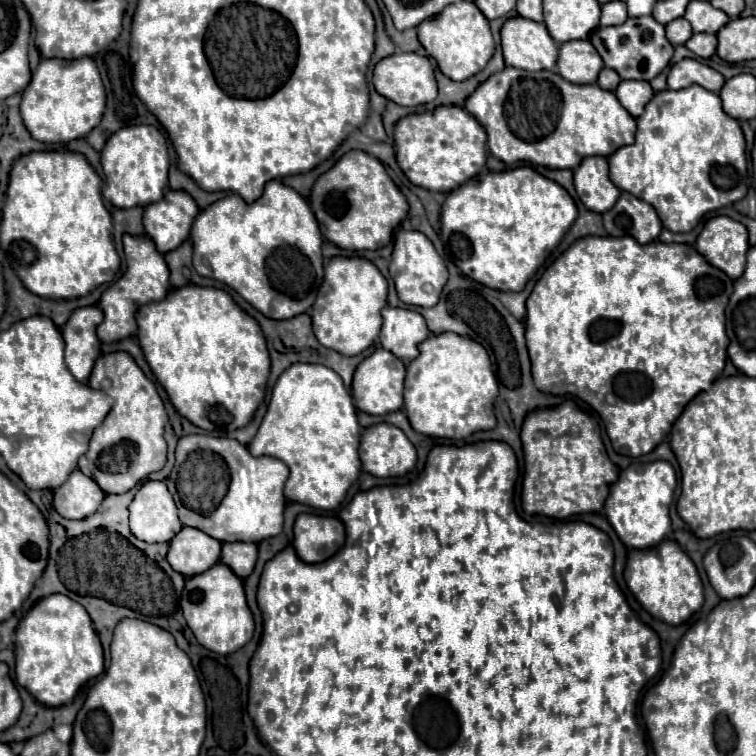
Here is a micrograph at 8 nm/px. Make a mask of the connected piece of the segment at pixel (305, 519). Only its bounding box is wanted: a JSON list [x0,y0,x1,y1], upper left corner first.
[294,513,346,563]

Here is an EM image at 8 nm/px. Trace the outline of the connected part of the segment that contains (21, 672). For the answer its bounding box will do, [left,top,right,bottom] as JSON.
[16,595,104,707]

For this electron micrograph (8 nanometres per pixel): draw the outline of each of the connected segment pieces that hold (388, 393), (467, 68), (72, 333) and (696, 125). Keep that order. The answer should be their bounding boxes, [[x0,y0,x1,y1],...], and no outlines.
[[352,347,406,415],[418,1,494,81],[62,305,104,381],[608,85,746,231]]

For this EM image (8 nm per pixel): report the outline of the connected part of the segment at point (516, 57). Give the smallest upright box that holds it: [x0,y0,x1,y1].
[500,15,558,71]

